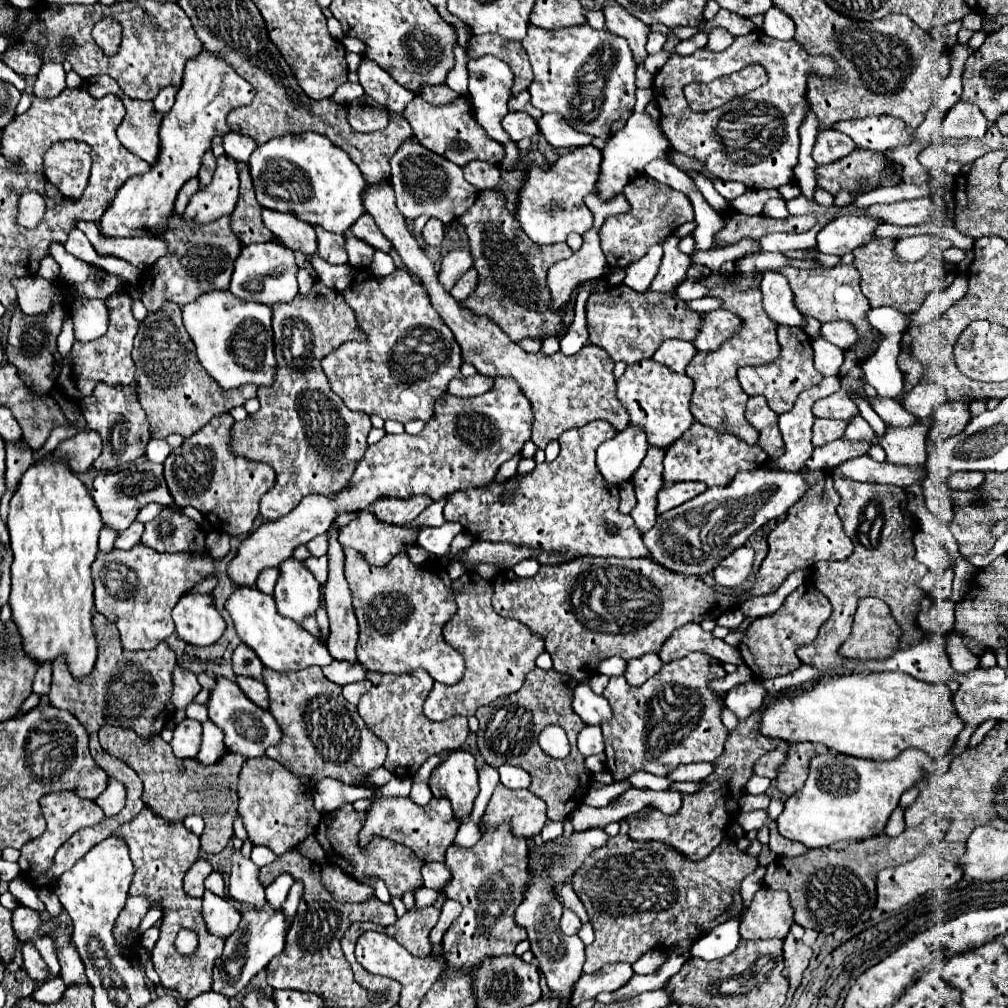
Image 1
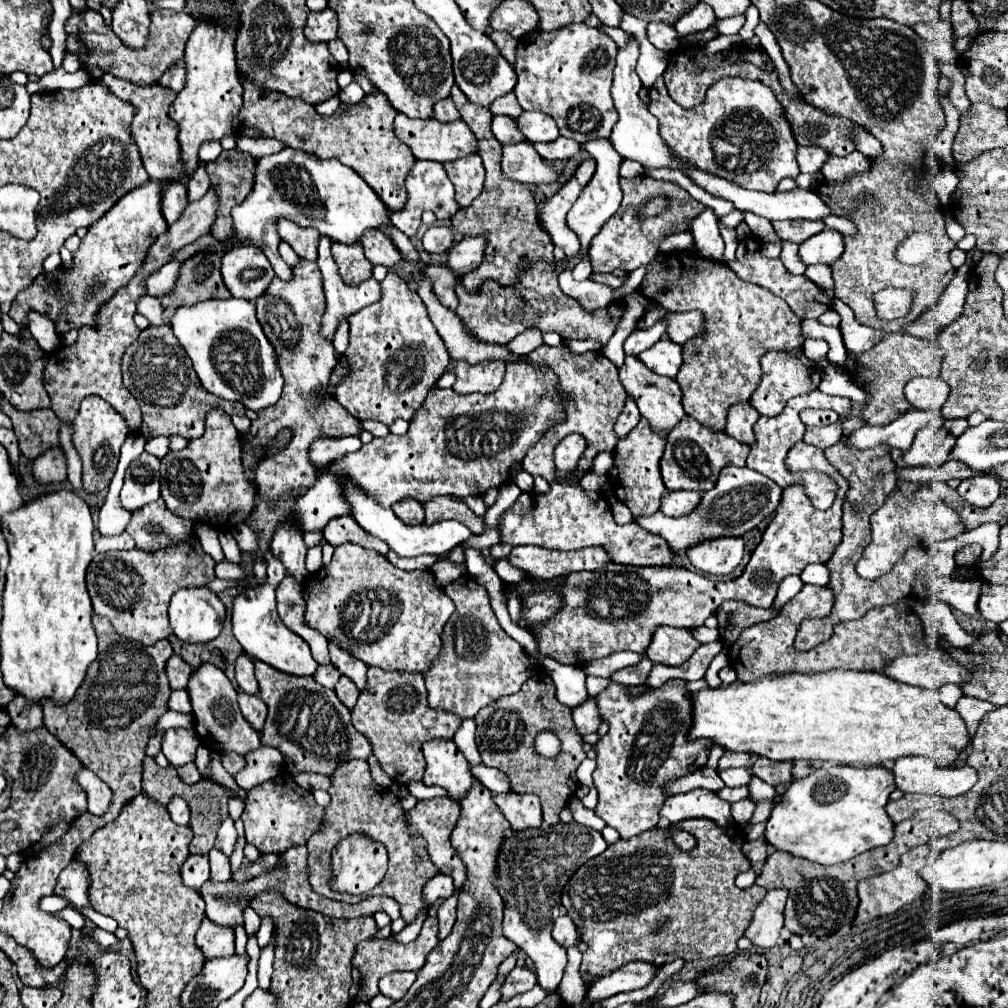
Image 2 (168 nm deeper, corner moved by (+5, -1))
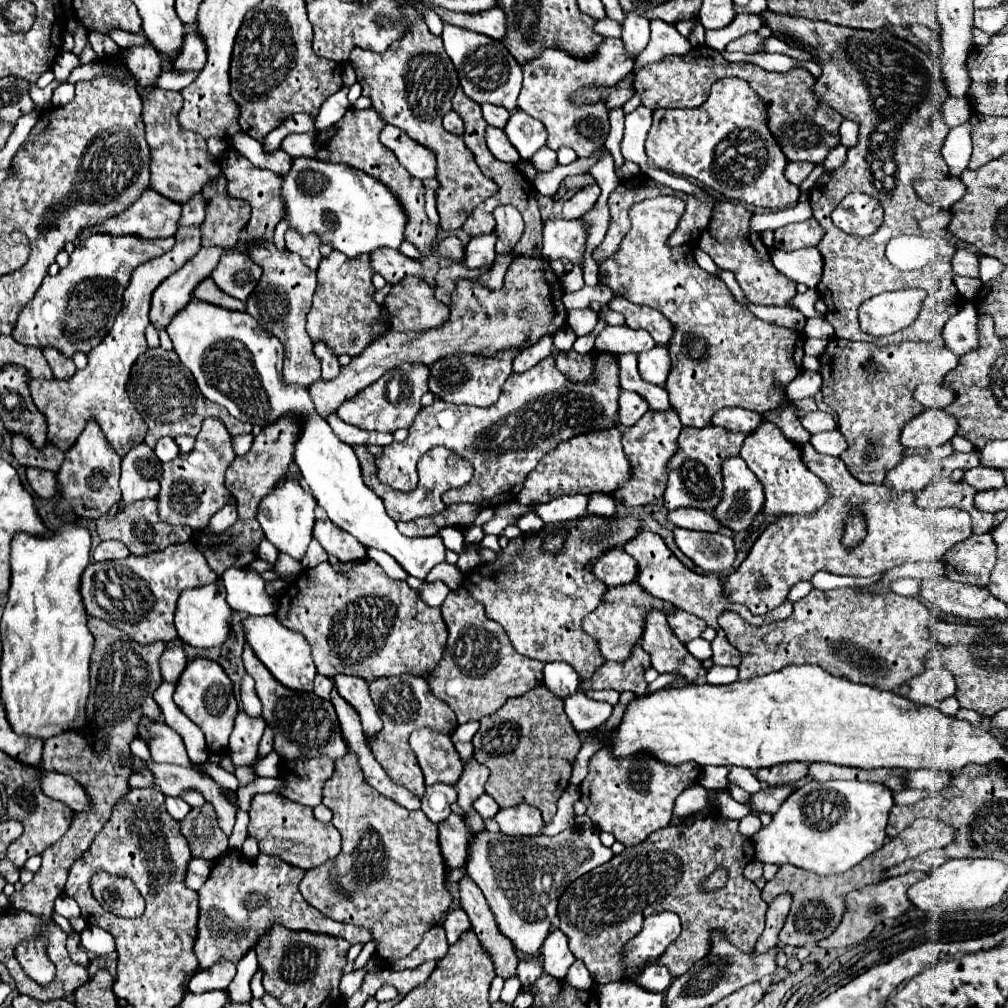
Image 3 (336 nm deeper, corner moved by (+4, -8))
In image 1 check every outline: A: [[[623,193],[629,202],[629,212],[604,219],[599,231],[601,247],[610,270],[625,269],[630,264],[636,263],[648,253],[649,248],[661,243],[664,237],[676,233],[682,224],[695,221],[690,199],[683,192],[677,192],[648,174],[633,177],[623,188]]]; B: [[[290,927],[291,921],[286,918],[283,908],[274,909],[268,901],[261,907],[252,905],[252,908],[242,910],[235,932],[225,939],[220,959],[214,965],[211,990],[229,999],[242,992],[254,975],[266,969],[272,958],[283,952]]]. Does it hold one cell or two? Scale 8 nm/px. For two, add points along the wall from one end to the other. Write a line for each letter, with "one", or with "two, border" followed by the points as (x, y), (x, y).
A: one
B: one

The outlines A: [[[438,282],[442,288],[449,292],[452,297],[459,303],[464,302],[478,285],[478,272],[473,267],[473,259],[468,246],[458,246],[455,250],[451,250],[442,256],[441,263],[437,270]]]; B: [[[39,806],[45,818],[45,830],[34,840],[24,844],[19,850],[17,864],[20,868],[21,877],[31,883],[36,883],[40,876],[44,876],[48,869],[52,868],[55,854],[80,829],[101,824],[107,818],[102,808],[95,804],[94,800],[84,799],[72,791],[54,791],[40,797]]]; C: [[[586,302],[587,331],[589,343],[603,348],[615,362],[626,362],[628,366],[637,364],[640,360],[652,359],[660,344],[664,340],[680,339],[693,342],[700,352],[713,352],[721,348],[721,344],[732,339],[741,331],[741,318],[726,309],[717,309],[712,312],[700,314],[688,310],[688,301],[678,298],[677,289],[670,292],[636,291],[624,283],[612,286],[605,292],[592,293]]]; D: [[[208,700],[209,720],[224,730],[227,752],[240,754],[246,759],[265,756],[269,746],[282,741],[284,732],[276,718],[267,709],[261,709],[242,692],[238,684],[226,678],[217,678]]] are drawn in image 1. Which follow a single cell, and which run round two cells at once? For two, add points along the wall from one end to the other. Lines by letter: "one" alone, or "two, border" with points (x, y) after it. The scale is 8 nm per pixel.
A: two, border (472, 267), (453, 284), (449, 292)
B: one
C: two, border (702, 314), (704, 321), (700, 325), (700, 329), (693, 341)
D: one

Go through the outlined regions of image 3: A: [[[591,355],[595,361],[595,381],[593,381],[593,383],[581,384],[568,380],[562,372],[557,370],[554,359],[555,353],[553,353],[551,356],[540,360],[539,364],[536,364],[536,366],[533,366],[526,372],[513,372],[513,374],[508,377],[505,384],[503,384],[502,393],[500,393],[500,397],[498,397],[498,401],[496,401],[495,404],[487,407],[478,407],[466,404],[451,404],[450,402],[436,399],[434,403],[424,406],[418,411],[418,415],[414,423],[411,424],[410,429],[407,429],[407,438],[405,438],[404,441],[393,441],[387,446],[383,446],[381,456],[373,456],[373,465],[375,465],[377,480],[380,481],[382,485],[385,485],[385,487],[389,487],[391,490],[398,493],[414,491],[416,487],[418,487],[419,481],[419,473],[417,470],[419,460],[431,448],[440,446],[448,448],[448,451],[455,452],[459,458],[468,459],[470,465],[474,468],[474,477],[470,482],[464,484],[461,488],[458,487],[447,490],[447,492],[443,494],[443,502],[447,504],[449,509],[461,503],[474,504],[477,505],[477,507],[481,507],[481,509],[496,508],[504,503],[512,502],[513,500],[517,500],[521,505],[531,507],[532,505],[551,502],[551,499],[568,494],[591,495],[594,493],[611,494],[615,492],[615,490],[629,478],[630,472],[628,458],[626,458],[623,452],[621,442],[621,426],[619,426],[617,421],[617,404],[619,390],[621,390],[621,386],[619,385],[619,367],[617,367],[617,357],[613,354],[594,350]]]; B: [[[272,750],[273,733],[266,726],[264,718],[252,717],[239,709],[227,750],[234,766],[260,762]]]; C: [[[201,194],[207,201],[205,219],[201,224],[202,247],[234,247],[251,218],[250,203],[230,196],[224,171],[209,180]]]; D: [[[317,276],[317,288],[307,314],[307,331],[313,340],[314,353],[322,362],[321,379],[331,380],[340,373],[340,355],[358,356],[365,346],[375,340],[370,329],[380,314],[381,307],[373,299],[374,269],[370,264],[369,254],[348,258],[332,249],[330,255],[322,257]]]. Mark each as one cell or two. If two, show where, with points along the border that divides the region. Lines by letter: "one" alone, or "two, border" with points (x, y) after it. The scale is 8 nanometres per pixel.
A: two, border (617, 424), (603, 429), (585, 431), (560, 441), (527, 474), (519, 489), (517, 499)
B: two, border (266, 726), (258, 742), (256, 761)
C: one
D: two, border (313, 341), (315, 339), (323, 339), (339, 356)

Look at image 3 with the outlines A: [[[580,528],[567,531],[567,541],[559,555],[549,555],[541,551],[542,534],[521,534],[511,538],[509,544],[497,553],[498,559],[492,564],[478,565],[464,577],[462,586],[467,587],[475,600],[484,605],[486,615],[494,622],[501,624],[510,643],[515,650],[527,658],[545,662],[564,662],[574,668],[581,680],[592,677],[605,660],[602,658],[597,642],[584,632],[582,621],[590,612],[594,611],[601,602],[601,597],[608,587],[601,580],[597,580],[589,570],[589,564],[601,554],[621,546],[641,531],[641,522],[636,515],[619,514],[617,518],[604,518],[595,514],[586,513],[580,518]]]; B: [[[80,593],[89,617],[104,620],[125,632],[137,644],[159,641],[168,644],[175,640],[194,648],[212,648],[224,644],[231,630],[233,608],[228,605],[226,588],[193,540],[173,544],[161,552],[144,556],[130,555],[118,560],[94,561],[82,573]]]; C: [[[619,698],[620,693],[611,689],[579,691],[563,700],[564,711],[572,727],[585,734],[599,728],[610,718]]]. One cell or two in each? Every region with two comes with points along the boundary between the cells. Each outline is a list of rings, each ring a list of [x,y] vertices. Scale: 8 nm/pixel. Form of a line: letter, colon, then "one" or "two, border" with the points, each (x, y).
A: one
B: two, border (219, 580), (198, 587), (187, 587), (179, 595), (173, 617), (178, 641)
C: two, border (585, 691), (589, 697), (607, 701), (613, 705)

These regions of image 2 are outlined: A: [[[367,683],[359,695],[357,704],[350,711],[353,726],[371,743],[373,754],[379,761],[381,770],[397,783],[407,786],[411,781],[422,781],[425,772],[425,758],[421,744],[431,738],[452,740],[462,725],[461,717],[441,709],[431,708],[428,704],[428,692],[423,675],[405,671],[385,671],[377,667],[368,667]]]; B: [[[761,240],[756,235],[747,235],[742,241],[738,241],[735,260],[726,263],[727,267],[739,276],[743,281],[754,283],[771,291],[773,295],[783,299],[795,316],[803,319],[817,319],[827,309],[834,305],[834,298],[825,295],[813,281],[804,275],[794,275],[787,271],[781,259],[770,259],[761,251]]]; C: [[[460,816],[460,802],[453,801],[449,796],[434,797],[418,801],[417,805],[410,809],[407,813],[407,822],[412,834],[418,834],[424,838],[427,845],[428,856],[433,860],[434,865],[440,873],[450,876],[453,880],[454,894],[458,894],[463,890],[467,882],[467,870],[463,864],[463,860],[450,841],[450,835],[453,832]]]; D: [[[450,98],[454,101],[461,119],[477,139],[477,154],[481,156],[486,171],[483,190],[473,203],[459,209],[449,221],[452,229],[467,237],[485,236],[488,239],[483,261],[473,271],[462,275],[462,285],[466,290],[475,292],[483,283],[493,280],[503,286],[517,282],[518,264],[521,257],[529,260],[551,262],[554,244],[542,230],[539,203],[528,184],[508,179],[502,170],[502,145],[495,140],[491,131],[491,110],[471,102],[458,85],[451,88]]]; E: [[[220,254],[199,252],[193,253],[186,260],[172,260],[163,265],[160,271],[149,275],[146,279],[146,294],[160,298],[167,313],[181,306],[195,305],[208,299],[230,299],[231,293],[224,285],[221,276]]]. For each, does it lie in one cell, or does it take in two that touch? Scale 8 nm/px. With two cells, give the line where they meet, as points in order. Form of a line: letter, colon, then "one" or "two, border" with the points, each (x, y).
A: one
B: one
C: one
D: one
E: two, border (184, 260), (180, 266), (173, 289), (166, 295), (159, 297)

